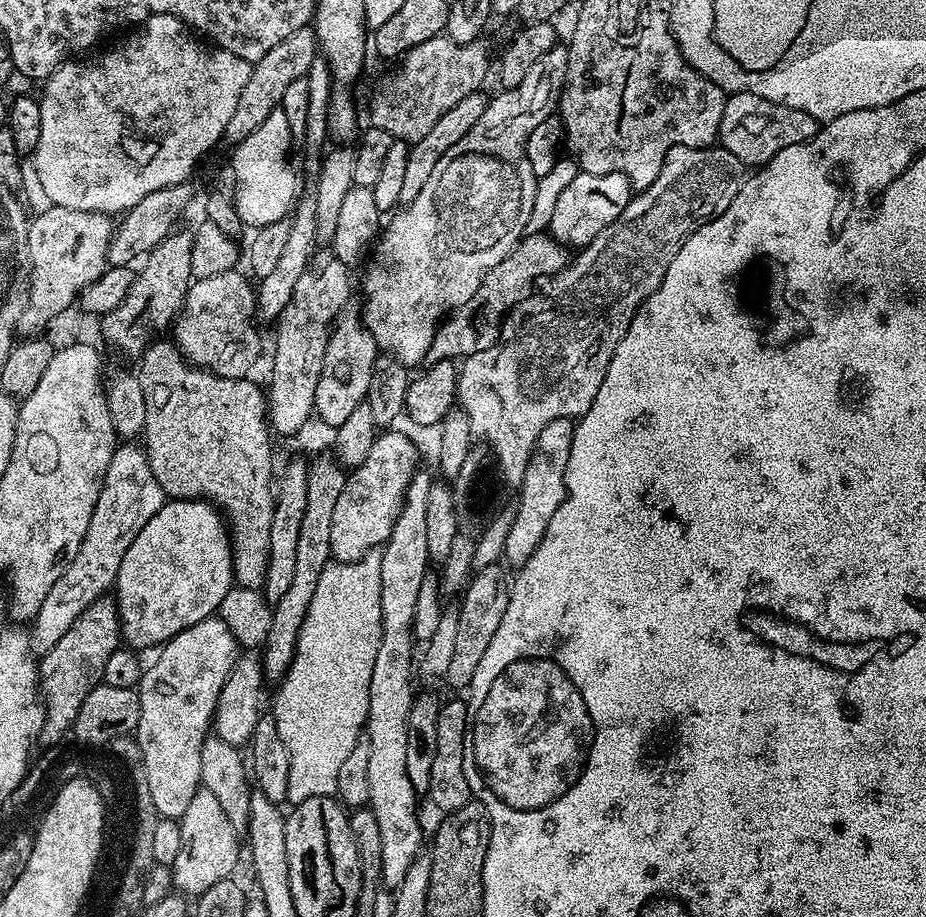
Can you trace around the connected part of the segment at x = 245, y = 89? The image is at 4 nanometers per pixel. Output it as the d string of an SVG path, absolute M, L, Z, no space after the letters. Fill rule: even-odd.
M306 27L294 30L294 34L289 34L282 42L278 42L278 46L273 46L261 60L255 61L246 86L242 86L242 94L238 94L238 106L234 109L230 122L226 122L224 140L237 142L248 134L253 134L269 117L270 112L280 107L282 94L290 87L290 82L294 82L294 78L307 76L310 66L317 58L316 35L311 27Z

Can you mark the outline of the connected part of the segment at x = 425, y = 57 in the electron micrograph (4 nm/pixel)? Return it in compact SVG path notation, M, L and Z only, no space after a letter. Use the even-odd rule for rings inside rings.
M441 34L430 38L430 42L422 42L422 46L414 46L414 50L407 52L399 61L400 69L381 86L380 93L373 98L371 127L386 130L393 140L402 140L409 146L426 138L434 122L438 122L438 118L442 118L450 106L458 106L462 98L485 87L483 84L488 76L488 52L482 45L480 42L459 44Z

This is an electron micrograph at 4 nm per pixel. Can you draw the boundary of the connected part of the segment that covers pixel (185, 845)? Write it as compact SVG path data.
M203 787L194 794L194 798L190 798L190 806L186 806L186 814L182 814L179 821L182 850L178 850L178 858L174 858L170 865L172 882L181 893L199 898L214 886L214 882L222 882L233 875L232 871L240 860L240 850L242 854L242 840L230 826L226 810L222 810L218 798Z

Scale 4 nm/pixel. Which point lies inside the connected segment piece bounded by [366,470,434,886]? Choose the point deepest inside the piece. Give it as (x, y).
(404, 563)

